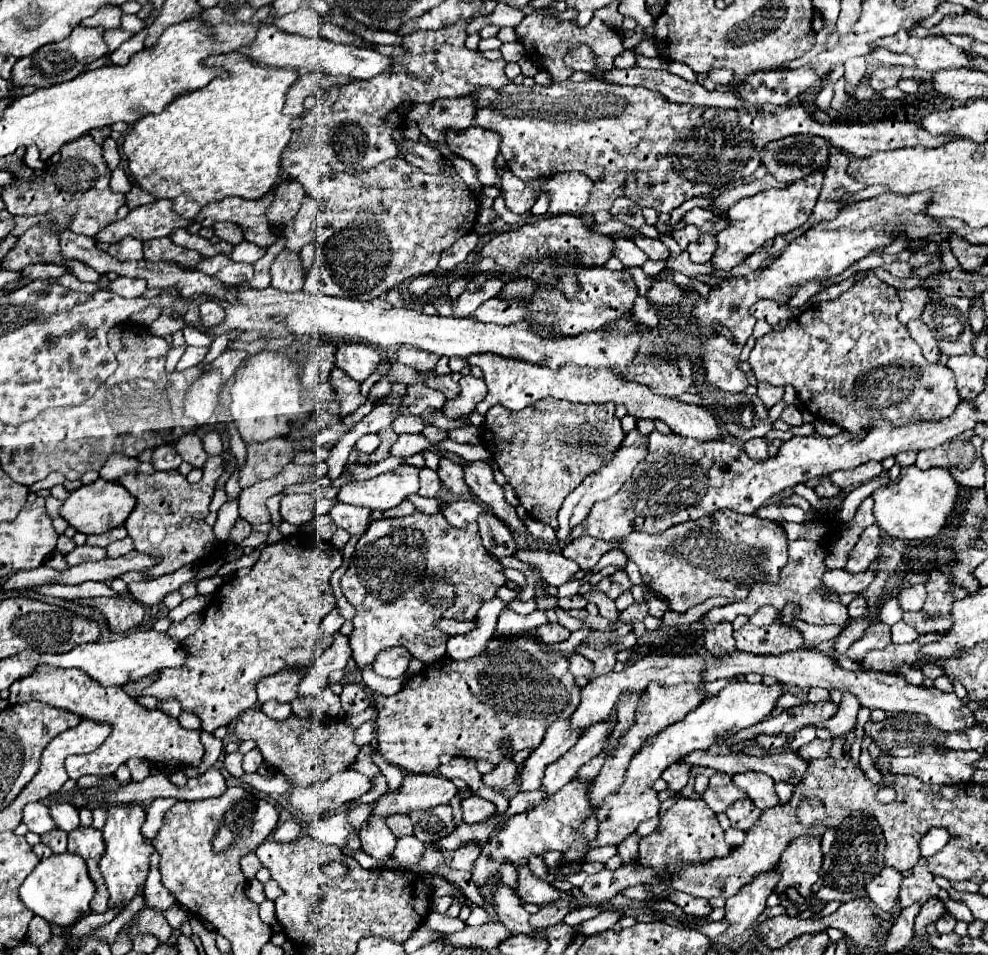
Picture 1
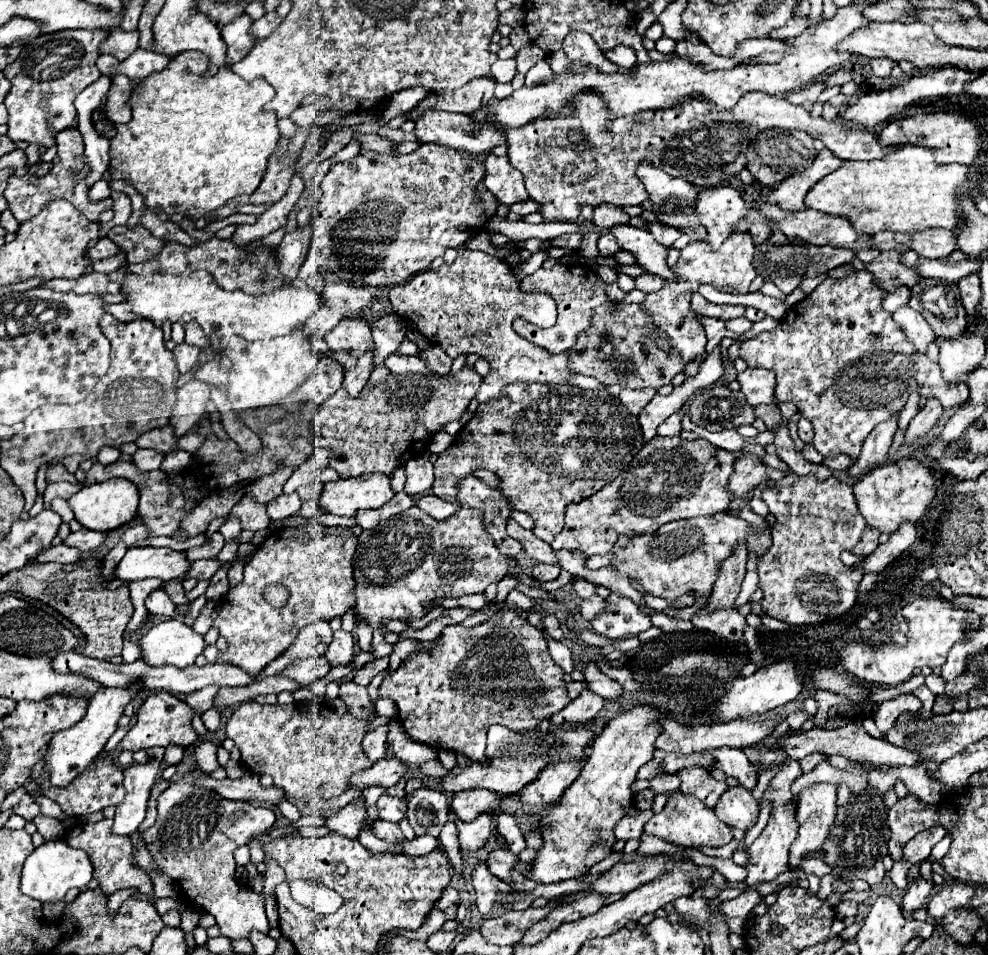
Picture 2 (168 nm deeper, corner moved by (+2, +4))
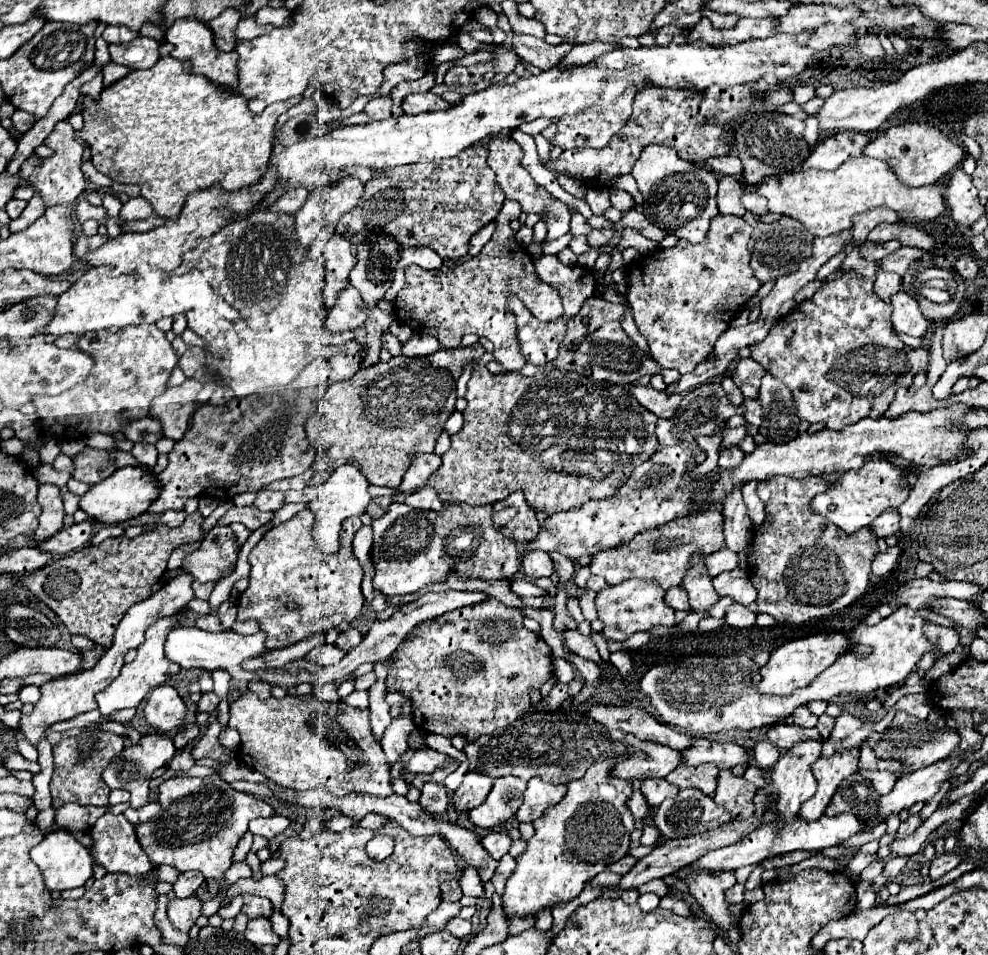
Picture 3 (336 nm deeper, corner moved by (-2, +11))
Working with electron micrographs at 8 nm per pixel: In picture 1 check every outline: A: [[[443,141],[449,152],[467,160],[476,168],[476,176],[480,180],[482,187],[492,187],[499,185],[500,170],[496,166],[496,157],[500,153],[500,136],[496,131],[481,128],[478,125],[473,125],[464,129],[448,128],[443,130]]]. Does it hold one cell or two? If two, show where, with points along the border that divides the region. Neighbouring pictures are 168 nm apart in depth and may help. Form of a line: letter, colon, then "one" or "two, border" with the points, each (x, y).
A: one

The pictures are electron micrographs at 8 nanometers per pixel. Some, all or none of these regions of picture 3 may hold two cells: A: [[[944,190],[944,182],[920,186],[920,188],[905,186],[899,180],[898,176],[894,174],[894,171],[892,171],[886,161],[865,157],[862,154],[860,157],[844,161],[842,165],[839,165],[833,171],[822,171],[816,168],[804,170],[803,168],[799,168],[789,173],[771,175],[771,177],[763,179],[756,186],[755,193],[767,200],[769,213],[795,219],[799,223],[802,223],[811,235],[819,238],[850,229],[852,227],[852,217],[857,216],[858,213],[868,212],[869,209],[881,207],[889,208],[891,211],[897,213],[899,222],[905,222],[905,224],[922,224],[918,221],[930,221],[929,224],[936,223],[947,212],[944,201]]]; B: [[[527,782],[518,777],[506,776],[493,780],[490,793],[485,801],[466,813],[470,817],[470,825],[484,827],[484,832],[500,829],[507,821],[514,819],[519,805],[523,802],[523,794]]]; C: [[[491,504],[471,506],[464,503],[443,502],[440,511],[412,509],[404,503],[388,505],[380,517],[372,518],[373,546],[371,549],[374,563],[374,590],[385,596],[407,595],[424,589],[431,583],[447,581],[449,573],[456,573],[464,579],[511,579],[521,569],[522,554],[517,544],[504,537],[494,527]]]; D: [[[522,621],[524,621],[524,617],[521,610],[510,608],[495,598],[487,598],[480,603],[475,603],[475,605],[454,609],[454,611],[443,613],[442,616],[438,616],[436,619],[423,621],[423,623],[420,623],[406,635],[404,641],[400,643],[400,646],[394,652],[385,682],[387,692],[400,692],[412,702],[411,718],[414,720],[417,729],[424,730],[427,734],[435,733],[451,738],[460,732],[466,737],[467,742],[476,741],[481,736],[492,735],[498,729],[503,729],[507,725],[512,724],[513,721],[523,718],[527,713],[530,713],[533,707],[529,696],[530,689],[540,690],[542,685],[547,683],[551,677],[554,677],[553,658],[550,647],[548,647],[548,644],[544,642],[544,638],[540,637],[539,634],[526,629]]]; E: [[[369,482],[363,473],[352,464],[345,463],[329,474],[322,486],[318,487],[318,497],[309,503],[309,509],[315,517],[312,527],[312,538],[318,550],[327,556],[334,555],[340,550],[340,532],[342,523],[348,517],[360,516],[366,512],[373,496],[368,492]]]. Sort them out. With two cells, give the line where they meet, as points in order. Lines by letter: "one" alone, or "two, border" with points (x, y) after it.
A: one
B: one
C: one
D: one
E: one

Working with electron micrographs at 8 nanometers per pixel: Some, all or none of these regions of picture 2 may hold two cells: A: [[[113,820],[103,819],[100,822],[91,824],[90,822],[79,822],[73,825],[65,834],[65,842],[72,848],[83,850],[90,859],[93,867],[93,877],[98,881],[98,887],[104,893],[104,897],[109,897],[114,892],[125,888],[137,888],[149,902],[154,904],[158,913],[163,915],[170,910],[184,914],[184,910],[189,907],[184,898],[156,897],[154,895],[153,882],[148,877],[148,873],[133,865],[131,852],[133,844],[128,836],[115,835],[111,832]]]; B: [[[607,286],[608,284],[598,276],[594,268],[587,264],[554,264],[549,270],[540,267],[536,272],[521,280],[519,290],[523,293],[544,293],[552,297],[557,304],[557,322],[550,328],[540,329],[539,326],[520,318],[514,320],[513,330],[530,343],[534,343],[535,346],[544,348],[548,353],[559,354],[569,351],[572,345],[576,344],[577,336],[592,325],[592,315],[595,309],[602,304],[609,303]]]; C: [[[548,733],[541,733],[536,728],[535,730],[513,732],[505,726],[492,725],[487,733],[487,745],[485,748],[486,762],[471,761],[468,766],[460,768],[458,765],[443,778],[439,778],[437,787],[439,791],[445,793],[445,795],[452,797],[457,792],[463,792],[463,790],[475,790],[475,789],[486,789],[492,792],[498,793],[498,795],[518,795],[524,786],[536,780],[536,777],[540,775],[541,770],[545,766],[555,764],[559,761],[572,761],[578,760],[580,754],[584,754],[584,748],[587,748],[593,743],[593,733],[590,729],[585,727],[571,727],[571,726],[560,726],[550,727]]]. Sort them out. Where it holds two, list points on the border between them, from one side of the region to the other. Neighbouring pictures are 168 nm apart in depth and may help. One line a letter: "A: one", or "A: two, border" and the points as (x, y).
A: one
B: one
C: one

